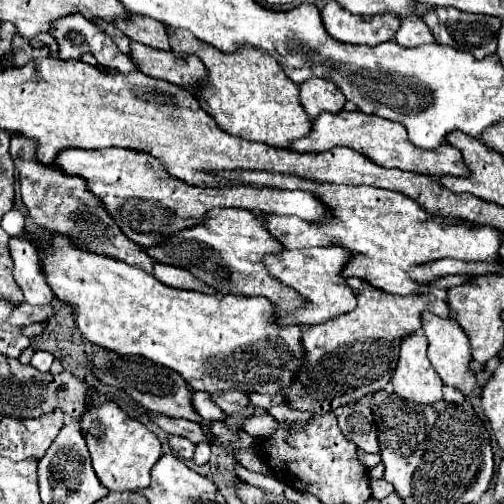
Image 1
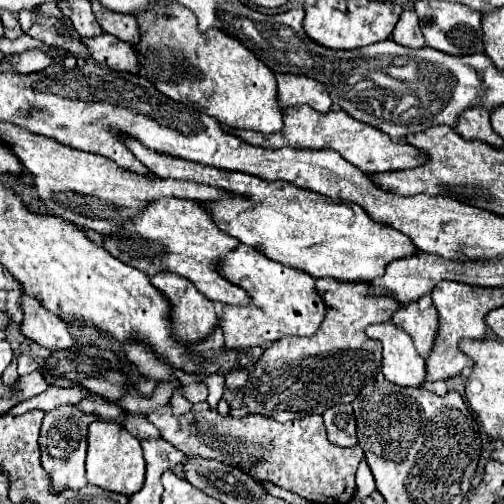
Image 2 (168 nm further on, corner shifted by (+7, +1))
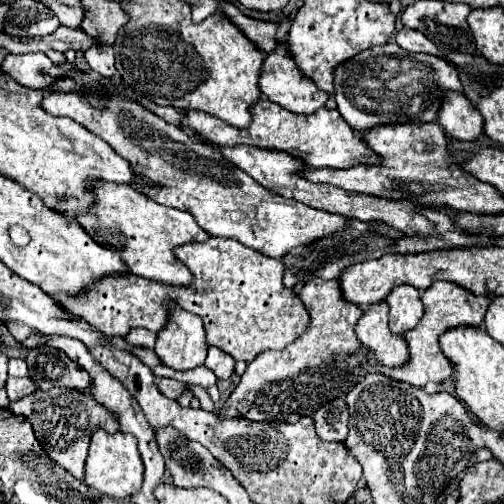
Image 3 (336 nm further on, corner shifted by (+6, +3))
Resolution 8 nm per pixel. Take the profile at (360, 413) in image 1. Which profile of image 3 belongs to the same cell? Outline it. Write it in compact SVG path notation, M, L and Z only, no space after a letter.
M335 398L327 402L313 414L315 432L325 442L343 442L347 432L347 420L349 420L349 412L343 398Z

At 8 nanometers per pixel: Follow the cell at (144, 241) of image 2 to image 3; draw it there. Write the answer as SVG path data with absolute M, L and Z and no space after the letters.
M93 180L87 184L87 192L91 192L95 200L87 212L77 214L77 222L85 228L85 232L93 240L97 240L97 244L119 252L129 274L151 278L151 280L173 284L173 286L189 284L193 276L189 268L185 268L173 256L173 248L187 242L209 238L209 234L203 228L199 228L193 216L181 210L157 206L153 200L149 200L141 192L135 192L127 184L111 184L103 180Z

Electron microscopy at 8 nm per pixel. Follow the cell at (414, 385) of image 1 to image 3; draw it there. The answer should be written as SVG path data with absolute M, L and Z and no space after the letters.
M385 300L369 306L355 326L355 334L365 348L369 348L375 358L385 366L401 366L407 360L407 344L403 336L389 332L387 326L389 306Z

